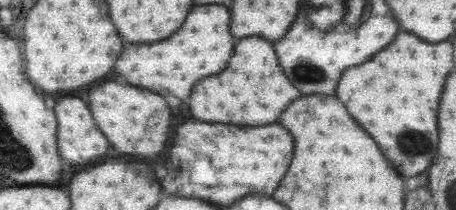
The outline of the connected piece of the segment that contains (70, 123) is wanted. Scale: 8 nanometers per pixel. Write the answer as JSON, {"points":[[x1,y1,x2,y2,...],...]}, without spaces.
{"points":[[60,98,54,112,58,112,62,158,72,164,86,164,108,152,104,134,96,128,88,106,80,98]]}

